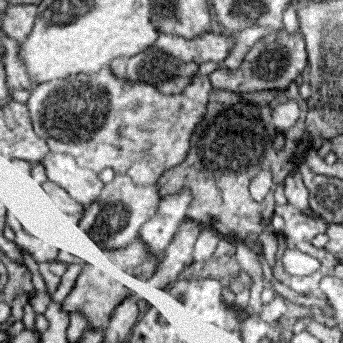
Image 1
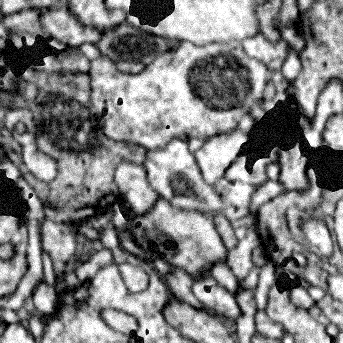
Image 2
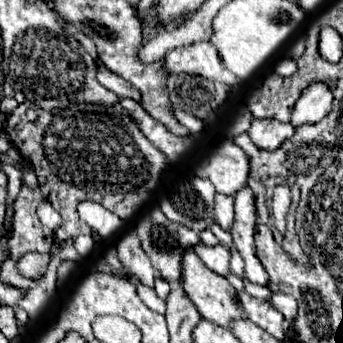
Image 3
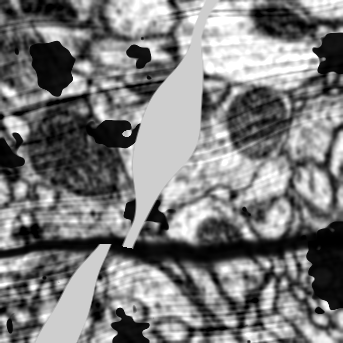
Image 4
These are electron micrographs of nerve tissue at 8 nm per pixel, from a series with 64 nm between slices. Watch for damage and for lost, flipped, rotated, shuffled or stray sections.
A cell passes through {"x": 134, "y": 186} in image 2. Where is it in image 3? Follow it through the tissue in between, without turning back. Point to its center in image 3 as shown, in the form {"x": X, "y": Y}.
{"x": 134, "y": 264}

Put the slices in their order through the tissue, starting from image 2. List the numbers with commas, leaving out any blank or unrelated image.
2, 1, 4, 3

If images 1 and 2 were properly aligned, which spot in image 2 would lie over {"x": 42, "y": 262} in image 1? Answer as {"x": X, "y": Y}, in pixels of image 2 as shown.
{"x": 247, "y": 211}

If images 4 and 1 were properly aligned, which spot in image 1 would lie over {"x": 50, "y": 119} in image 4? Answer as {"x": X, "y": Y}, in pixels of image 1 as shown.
{"x": 250, "y": 106}

